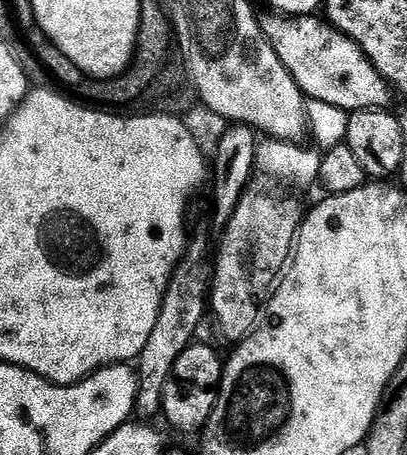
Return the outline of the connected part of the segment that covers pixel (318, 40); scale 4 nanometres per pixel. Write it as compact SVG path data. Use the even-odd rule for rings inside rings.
M269 16L260 19L261 31L267 36L267 40L275 48L279 60L291 72L295 84L306 99L314 98L323 100L323 104L335 104L340 110L352 112L355 110L372 110L381 108L385 103L385 90L387 83L379 71L369 63L369 58L362 53L355 43L346 38L344 34L334 30L328 21L317 16Z

